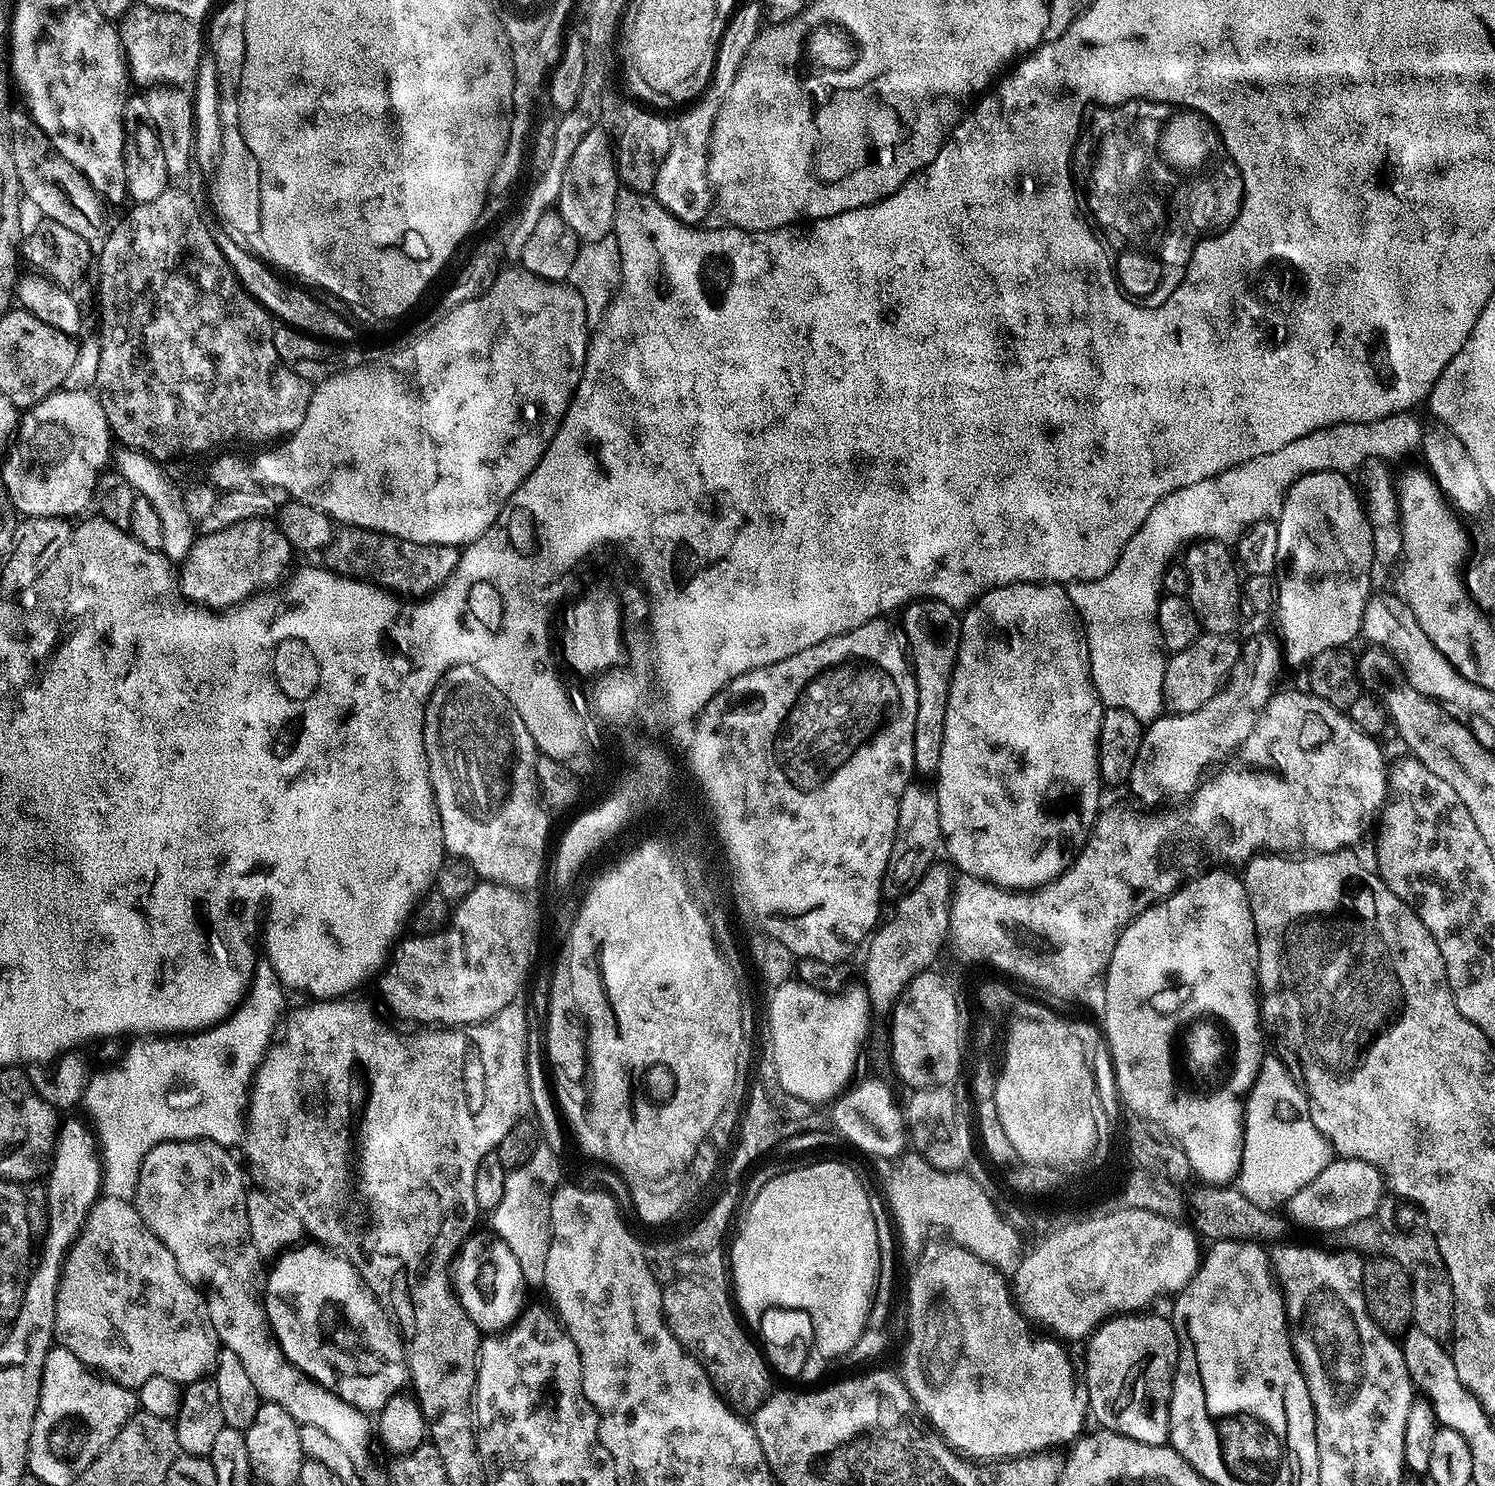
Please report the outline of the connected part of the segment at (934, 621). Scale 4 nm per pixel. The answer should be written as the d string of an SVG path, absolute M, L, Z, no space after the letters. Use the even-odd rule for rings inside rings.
M917 600L903 609L902 615L904 615L904 632L902 628L902 640L906 645L906 655L910 661L910 667L912 670L912 677L916 683L916 690L918 692L918 715L914 717L914 762L913 769L917 773L920 772L924 776L931 777L938 770L938 762L942 758L942 734L946 730L946 702L948 701L948 695L950 694L950 686L948 685L952 681L952 668L956 665L956 651L960 645L960 622L961 617L958 615L957 609L946 606L942 602L937 600Z

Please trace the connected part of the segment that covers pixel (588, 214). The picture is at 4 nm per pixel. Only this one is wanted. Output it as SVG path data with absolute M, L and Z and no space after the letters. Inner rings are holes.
M603 127L590 130L574 150L566 166L564 181L558 201L560 217L570 226L577 241L601 239L613 231L618 195L618 169L614 155L614 140L603 132ZM617 184L617 188L616 188Z

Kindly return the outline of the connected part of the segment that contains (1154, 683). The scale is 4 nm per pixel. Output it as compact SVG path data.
M1412 414L1372 420L1369 424L1335 424L1329 428L1314 430L1302 438L1294 438L1294 442L1282 446L1282 450L1274 450L1274 454L1250 458L1250 462L1235 464L1233 468L1227 468L1214 478L1206 478L1206 482L1194 482L1194 486L1174 490L1162 497L1150 510L1150 514L1146 514L1146 522L1138 526L1134 538L1126 542L1110 574L1097 580L1085 580L1067 589L1072 611L1082 625L1082 639L1088 653L1088 664L1092 668L1092 681L1105 708L1126 710L1126 714L1134 714L1134 718L1138 718L1142 726L1160 719L1165 711L1162 678L1166 653L1160 642L1160 632L1156 628L1156 615L1164 587L1164 572L1181 555L1185 546L1198 540L1235 542L1252 524L1272 520L1279 513L1284 505L1284 496L1290 486L1298 482L1298 478L1315 472L1355 473L1362 466L1362 462L1369 458L1390 460L1411 448L1419 449L1421 435L1422 427L1420 428Z

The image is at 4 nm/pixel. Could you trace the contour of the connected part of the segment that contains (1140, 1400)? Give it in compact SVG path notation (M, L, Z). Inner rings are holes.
M1119 1314L1111 1315L1108 1319L1097 1325L1095 1331L1088 1336L1086 1345L1088 1349L1084 1352L1084 1364L1088 1369L1082 1372L1088 1378L1088 1388L1086 1384L1086 1401L1087 1407L1096 1415L1096 1424L1102 1428L1108 1428L1111 1432L1122 1434L1126 1438L1130 1438L1134 1442L1142 1442L1150 1446L1158 1446L1159 1444L1168 1444L1168 1435L1170 1434L1170 1398L1172 1397L1172 1383L1174 1382L1174 1374L1176 1373L1176 1363L1178 1362L1178 1354L1180 1353L1180 1343L1176 1337L1176 1327L1172 1325L1171 1319L1167 1315L1164 1316L1144 1316L1146 1314Z

